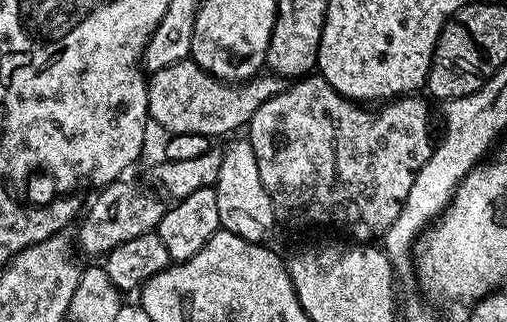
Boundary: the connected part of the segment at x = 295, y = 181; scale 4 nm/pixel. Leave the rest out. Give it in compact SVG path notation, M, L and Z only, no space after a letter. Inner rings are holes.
M312 73L284 86L283 91L277 93L277 97L265 101L265 105L261 105L261 109L257 109L257 113L253 113L251 118L249 142L253 153L257 157L257 169L261 169L261 181L271 198L276 220L280 224L288 223L291 227L340 227L341 230L348 231L351 234L348 236L352 240L378 240L383 232L389 229L389 225L393 225L393 221L397 221L397 213L401 213L401 209L405 205L405 197L409 197L409 189L413 187L413 181L417 177L421 165L425 165L425 161L429 161L433 150L433 138L431 139L431 131L427 128L428 100L419 98L423 97L418 94L404 95L384 102L374 109L368 109L366 106L356 103L353 99L346 99L344 95L337 93L337 89L333 89L333 85L329 85L318 74Z

